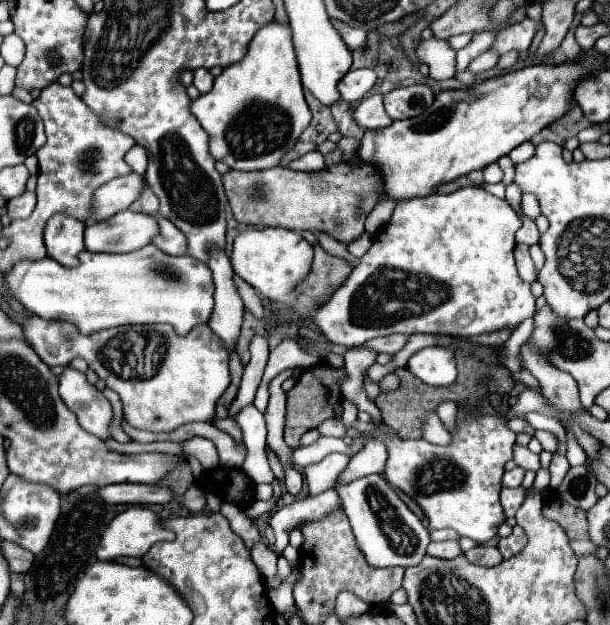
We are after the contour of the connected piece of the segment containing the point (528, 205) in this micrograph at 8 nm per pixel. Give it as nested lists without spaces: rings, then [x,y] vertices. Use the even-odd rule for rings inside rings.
[[[524,194],[522,196],[522,212],[528,218],[536,218],[540,214],[540,206],[538,206],[538,200],[536,200],[534,194]]]

